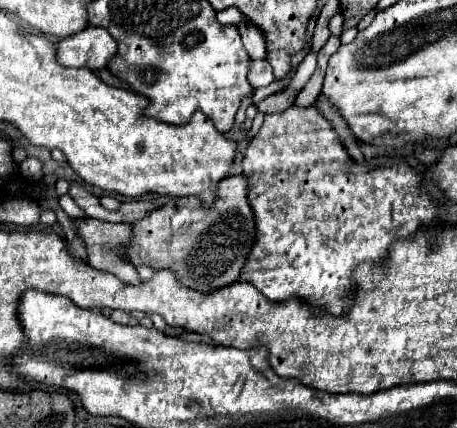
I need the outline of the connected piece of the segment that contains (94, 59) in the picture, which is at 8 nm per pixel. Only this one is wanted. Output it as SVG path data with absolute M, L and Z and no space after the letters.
M87 26L85 30L61 38L57 44L57 64L65 68L89 68L101 70L107 66L109 56L117 52L109 32L97 26Z

